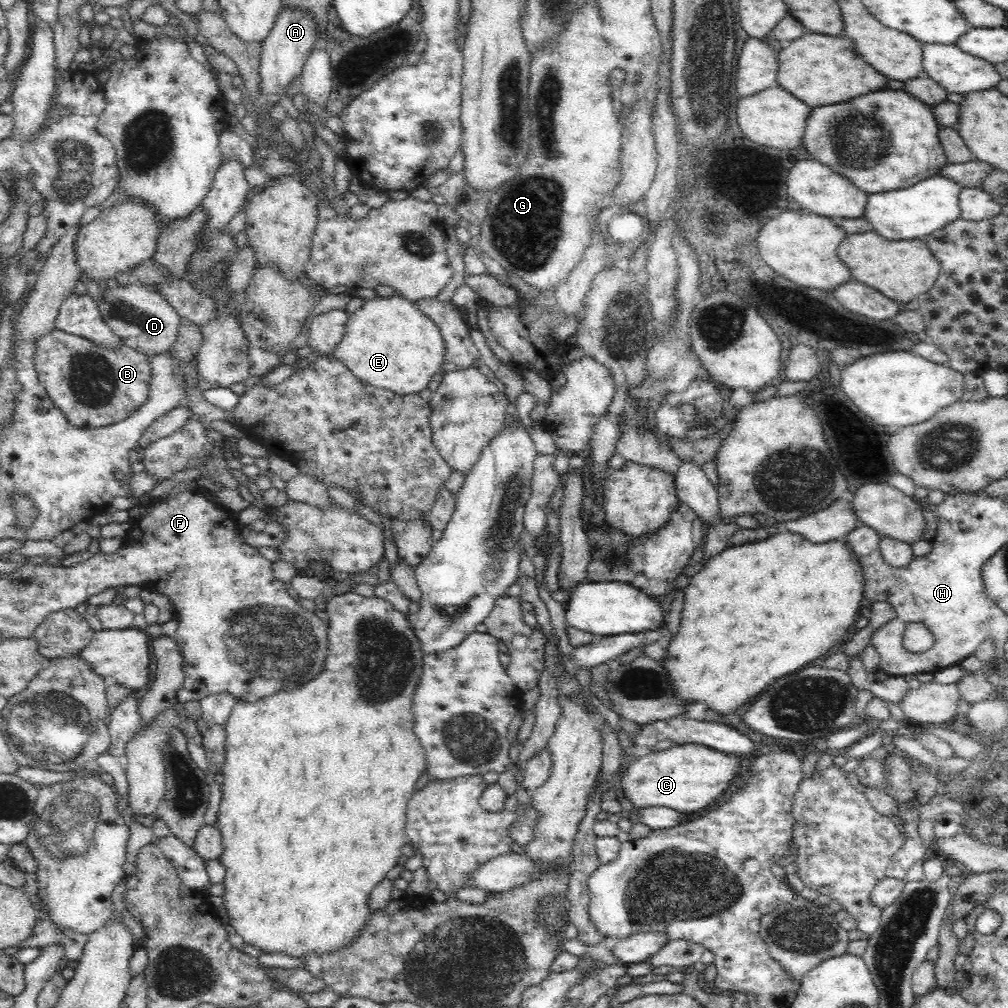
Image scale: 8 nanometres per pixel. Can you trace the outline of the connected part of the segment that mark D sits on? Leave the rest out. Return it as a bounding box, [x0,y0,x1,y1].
[97,285,181,357]

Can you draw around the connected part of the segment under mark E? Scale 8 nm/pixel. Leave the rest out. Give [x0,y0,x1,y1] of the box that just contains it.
[333,295,446,395]

